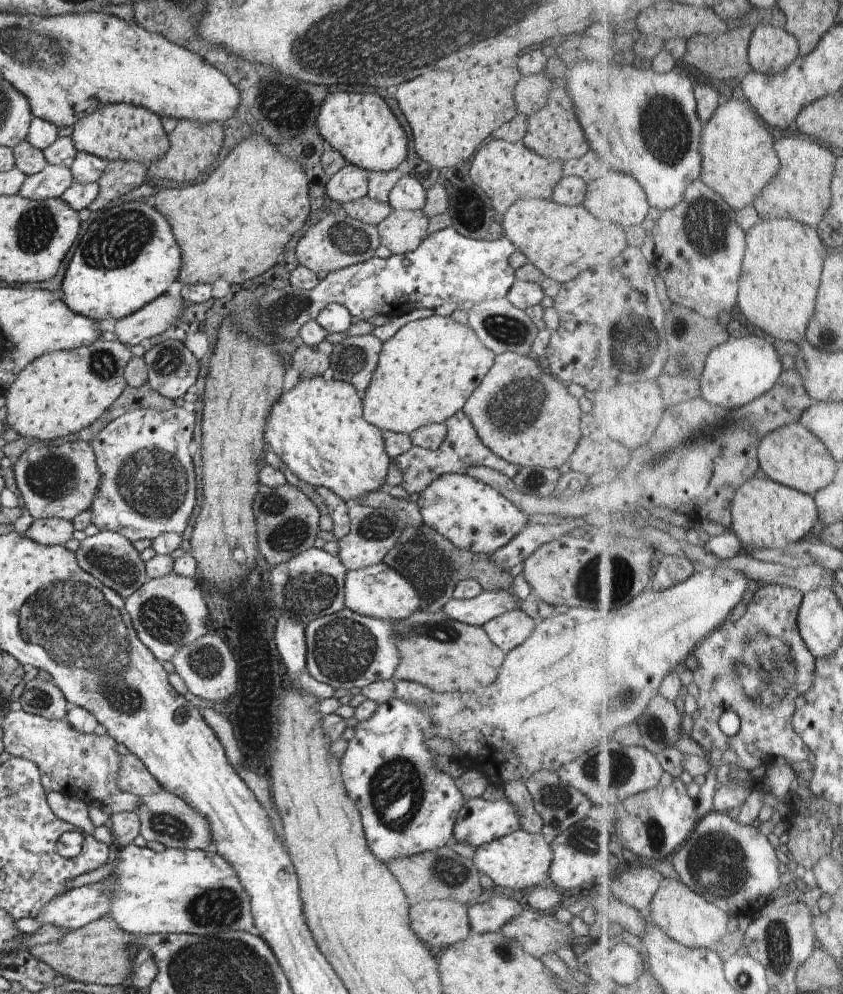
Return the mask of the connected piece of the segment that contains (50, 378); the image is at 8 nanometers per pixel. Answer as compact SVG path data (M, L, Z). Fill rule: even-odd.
M98 340L90 346L42 354L20 371L5 396L6 427L42 441L80 432L96 422L127 387L125 366L132 357L120 341Z

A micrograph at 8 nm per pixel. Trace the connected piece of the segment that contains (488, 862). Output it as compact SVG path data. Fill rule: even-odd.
M518 829L512 834L507 834L476 848L473 862L479 873L486 874L495 885L510 888L510 890L523 890L536 884L542 884L544 880L550 878L548 870L552 864L552 848L542 833L532 834Z

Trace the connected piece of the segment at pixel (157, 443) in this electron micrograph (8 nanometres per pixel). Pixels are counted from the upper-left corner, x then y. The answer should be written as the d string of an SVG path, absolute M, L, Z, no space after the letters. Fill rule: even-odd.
M171 406L168 409L136 409L119 416L109 422L90 442L96 455L96 462L100 474L99 487L92 500L90 509L91 524L95 524L100 531L116 531L118 534L124 535L130 542L140 539L154 539L162 533L180 533L182 534L188 528L188 520L194 512L194 504L196 504L196 473L194 463L192 462L192 453L194 448L194 428L196 428L196 413L190 406L176 407Z

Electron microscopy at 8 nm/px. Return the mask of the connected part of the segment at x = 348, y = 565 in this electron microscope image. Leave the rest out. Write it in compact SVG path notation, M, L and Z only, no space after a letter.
M355 502L350 504L348 514L350 530L337 542L338 550L340 550L338 558L347 571L382 563L383 558L396 546L398 538L402 536L404 528L406 528L406 524L390 508L367 507Z

